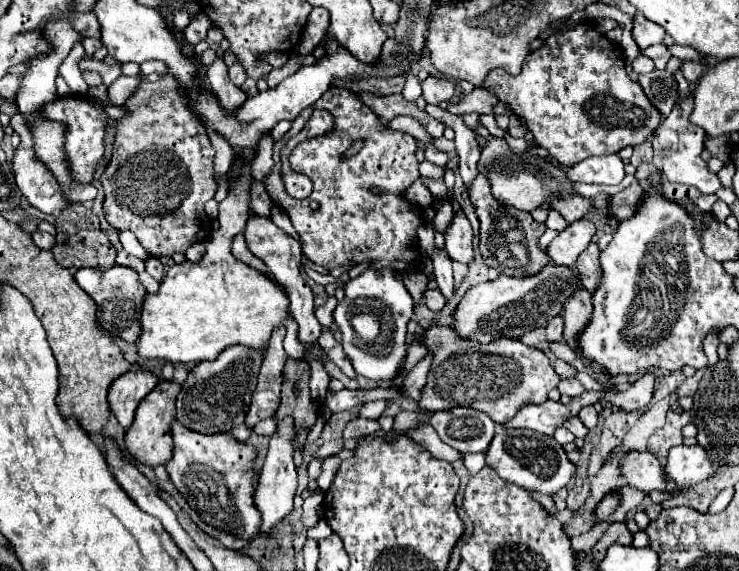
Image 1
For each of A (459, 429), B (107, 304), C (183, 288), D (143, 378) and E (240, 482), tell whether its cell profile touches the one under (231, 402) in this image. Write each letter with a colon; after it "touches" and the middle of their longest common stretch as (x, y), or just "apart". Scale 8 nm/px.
A: apart
B: apart
C: touches (228, 347)
D: apart
E: touches (199, 431)

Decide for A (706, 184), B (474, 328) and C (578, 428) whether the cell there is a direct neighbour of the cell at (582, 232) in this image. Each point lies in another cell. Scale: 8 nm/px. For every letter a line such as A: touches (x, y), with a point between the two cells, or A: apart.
A: apart
B: touches (562, 264)
C: apart

